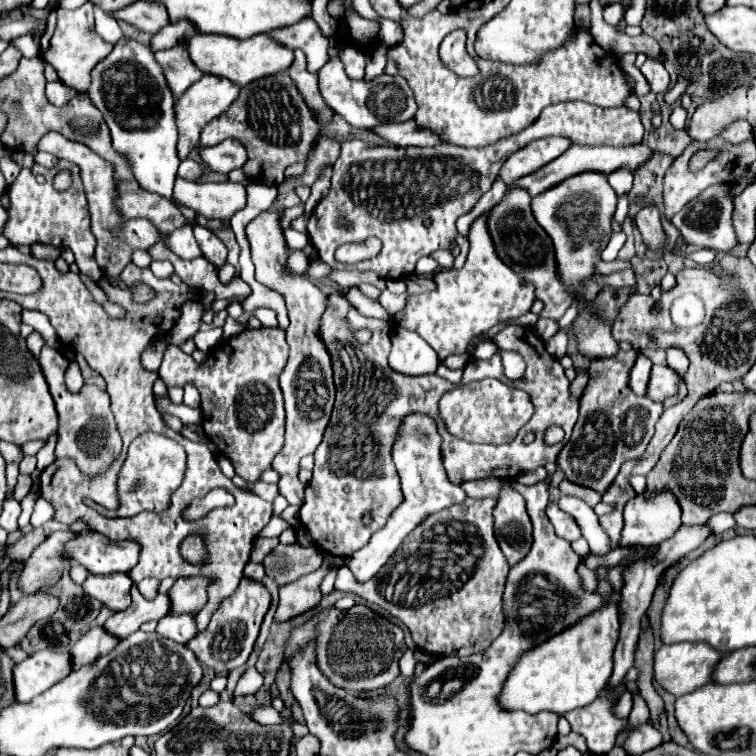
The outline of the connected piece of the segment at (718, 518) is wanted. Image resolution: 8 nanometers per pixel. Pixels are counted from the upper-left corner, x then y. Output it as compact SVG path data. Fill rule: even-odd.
M716 513L708 519L708 527L712 529L712 533L724 533L728 529L734 529L736 521L730 513Z

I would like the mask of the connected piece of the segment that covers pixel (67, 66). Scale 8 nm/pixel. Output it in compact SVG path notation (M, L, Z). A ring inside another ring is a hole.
M86 1L76 11L66 11L62 7L56 7L50 13L50 29L42 37L42 59L44 59L44 63L52 65L56 69L60 81L64 85L76 89L78 93L88 91L90 81L92 81L90 79L92 69L104 57L108 57L108 53L112 51L110 43L106 43L98 33L90 31L92 25L94 25L94 5L90 1Z

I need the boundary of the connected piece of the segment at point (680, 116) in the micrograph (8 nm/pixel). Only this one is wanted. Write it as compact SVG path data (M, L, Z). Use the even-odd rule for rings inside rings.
M676 105L674 111L672 111L672 115L670 115L670 123L676 129L684 129L686 127L686 109L682 109L680 105Z

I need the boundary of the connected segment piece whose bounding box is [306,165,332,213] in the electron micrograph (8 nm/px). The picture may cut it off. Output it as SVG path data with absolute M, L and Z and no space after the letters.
M324 165L320 177L316 179L316 183L312 185L312 195L306 201L306 211L310 213L324 197L328 197L330 193L330 179L332 179L332 165Z

